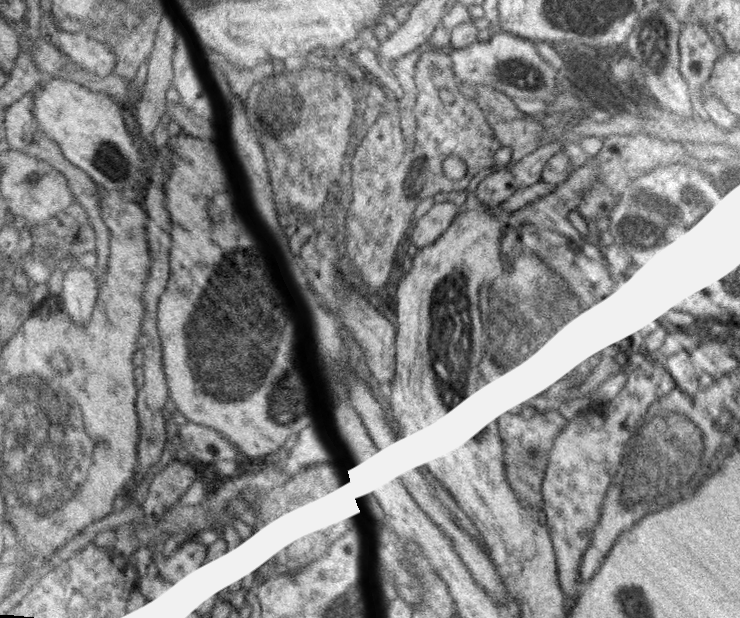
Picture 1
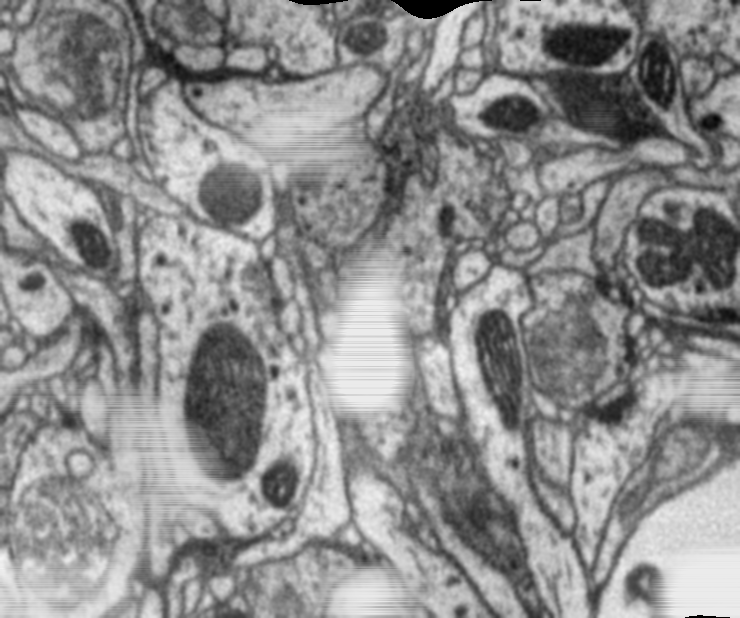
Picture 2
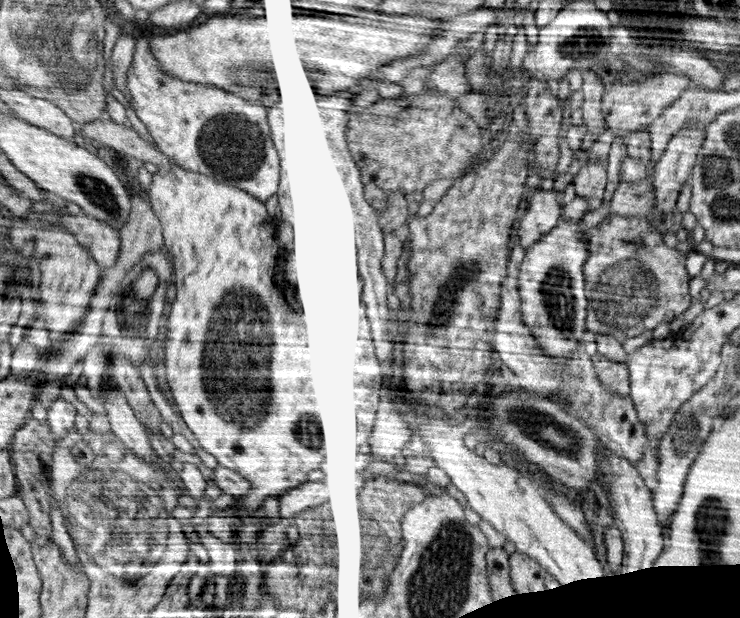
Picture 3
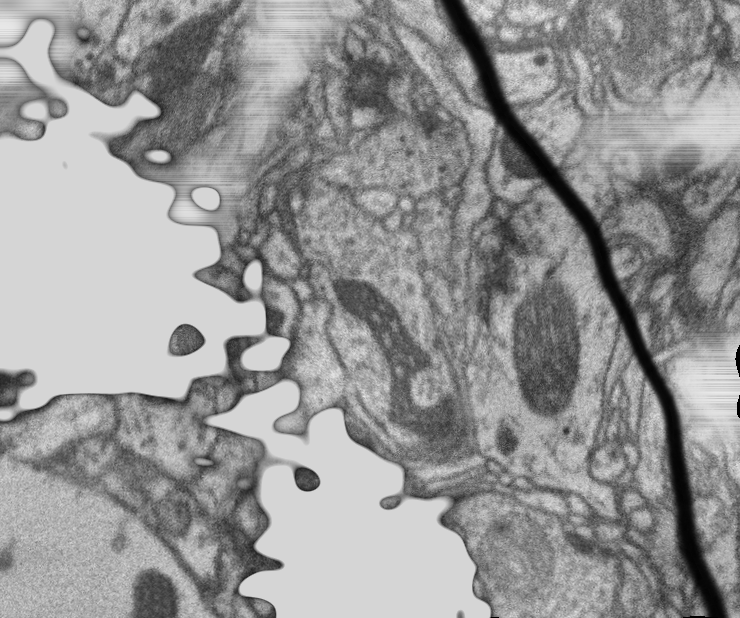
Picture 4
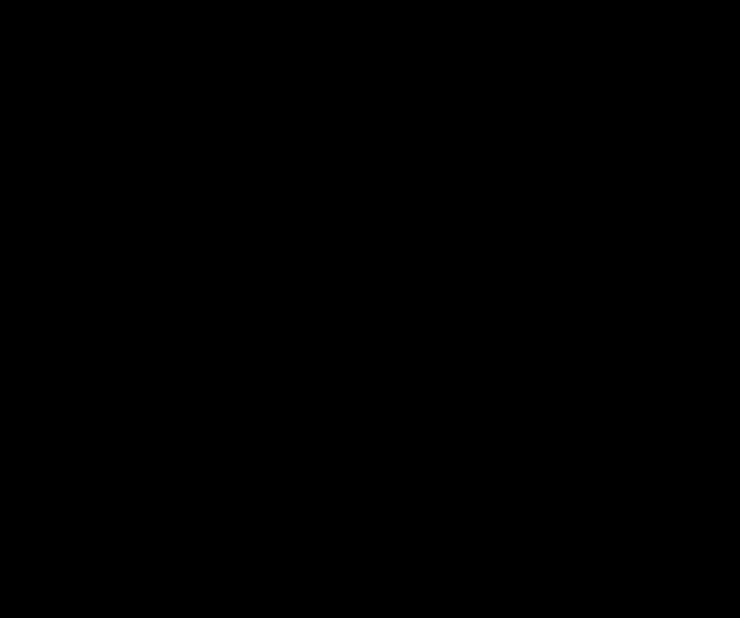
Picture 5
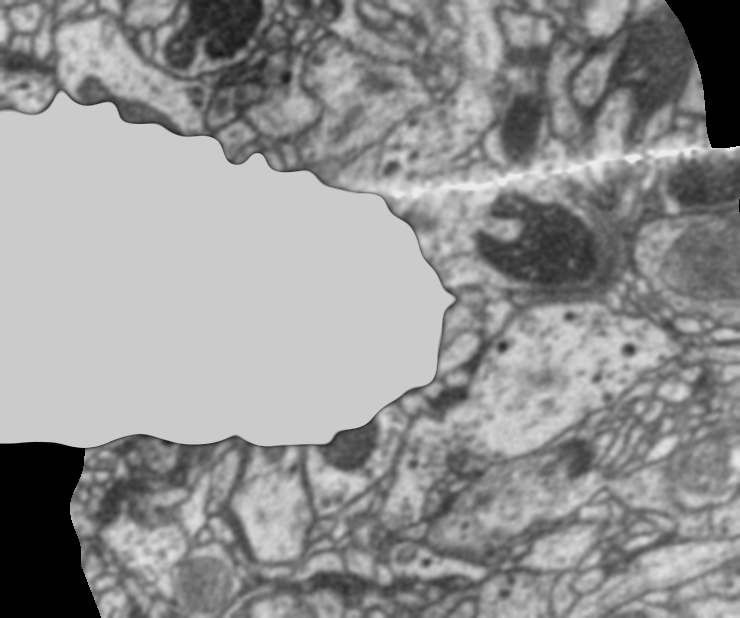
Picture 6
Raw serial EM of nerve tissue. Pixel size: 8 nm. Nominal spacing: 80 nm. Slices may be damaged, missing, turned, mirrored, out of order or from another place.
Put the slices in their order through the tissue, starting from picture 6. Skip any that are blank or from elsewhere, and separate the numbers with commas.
6, 4, 3, 2, 1

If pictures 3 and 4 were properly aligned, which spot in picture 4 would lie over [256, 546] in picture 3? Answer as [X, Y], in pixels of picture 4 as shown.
[612, 537]

